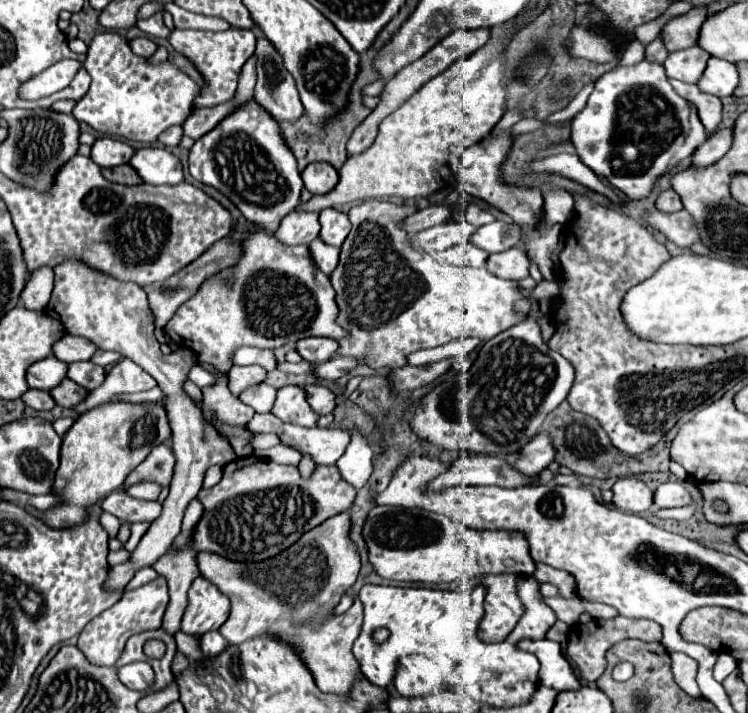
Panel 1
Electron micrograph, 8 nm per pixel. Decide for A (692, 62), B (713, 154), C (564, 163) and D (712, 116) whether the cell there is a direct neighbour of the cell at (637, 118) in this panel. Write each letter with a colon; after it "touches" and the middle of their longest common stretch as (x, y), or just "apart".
A: touches (664, 70)
B: touches (700, 144)
C: touches (585, 164)
D: touches (691, 104)

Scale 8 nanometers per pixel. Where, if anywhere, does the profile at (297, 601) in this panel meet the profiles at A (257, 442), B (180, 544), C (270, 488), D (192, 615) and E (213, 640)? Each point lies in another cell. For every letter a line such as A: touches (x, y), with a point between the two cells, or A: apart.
A: apart
B: touches (197, 564)
C: touches (278, 552)
D: touches (223, 594)
E: touches (224, 637)

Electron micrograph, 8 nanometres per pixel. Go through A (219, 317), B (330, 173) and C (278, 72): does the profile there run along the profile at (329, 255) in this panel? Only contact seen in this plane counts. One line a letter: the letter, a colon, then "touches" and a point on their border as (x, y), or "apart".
A: touches (315, 263)
B: apart
C: apart

